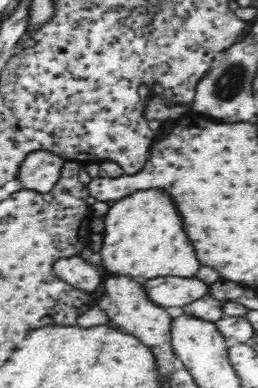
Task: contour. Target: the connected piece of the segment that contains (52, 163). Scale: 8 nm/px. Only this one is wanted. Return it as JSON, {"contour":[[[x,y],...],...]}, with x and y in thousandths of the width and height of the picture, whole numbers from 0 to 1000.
{"contour":[[[182,389],[120,392],[74,425],[62,461],[89,485],[143,497],[190,497],[229,461],[248,415]]]}

